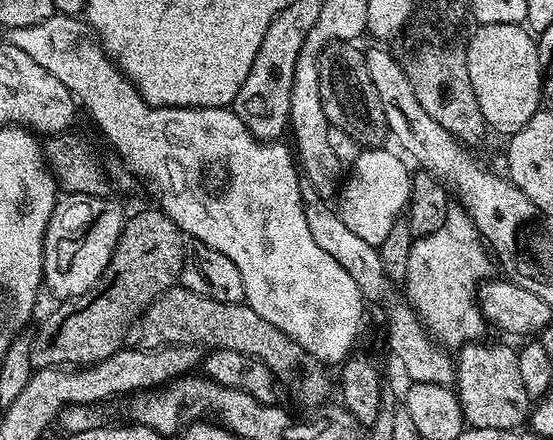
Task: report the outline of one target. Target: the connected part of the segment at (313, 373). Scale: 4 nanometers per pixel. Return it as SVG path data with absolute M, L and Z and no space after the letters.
M175 287L164 291L164 295L160 295L146 308L146 312L138 318L128 337L135 346L144 349L160 349L163 345L192 345L195 347L207 345L207 350L210 351L216 349L240 351L244 355L263 361L274 376L275 382L281 388L283 385L290 392L291 399L296 404L303 405L303 410L313 411L327 404L329 398L326 397L330 393L330 377L326 374L329 373L327 366L317 361L312 355L308 355L308 351L304 351L304 347L300 347L300 343L288 339L288 335L284 335L284 331L272 327L272 323L268 323L268 319L260 319L260 315L256 315L256 311L252 311L250 306L245 303L241 305L220 303L216 299L200 295L194 289Z

